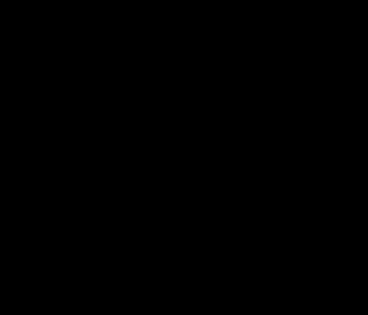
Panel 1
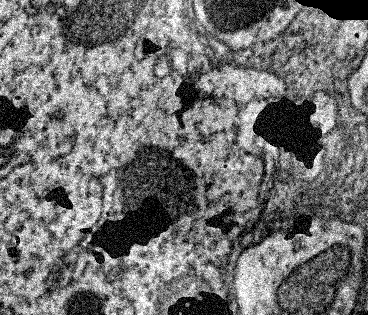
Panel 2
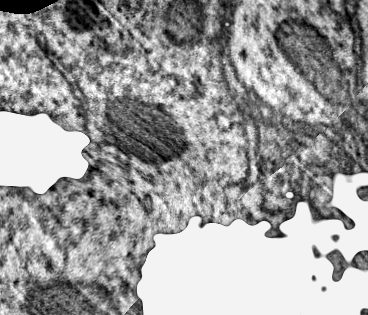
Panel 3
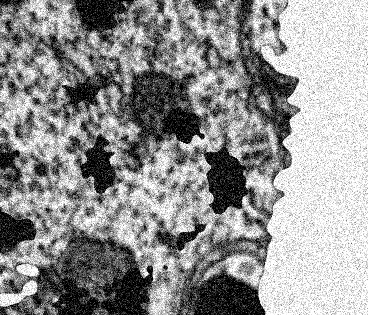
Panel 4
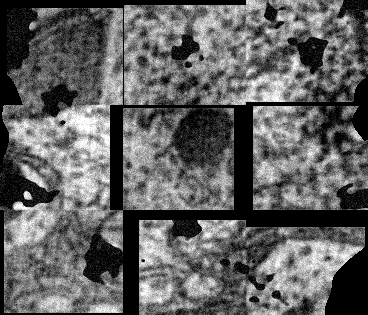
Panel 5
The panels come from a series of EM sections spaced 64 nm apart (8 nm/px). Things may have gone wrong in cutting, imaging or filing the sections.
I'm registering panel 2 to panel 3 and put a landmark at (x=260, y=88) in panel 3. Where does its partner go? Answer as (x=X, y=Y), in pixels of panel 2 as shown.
(x=264, y=247)

